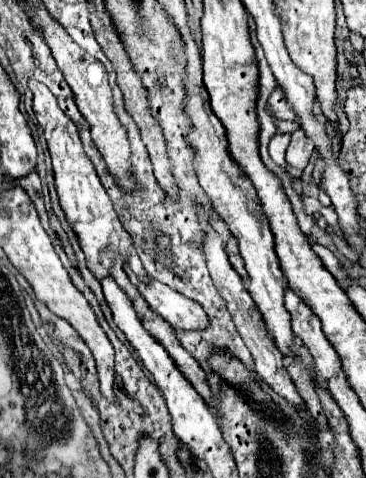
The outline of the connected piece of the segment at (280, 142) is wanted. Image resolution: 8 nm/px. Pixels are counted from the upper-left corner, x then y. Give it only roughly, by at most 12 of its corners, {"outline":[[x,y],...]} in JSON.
{"outline":[[276,133],[268,145],[274,163],[286,167],[284,151],[291,135]]}

